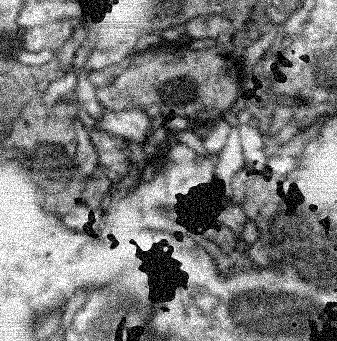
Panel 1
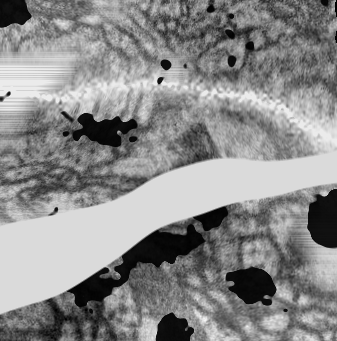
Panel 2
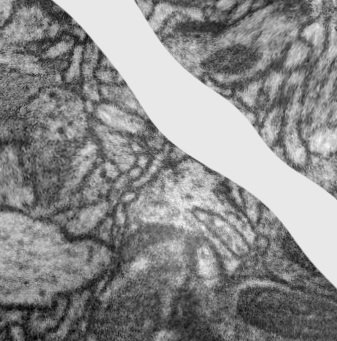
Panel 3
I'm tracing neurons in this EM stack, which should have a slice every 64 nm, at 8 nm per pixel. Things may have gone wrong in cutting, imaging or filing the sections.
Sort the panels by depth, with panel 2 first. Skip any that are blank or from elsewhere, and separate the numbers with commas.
2, 3, 1

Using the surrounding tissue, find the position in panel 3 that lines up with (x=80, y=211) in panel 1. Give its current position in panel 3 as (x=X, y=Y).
(x=87, y=206)

